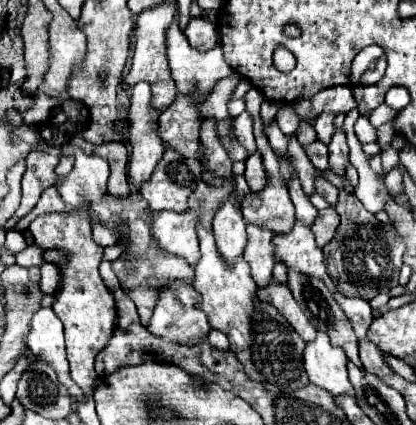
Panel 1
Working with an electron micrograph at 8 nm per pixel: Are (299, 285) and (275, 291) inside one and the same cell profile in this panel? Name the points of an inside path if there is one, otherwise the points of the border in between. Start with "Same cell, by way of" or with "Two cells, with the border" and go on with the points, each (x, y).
Two cells, with the border (287, 283), (296, 302), (298, 302), (300, 308), (305, 312), (308, 320), (310, 320), (317, 331)

